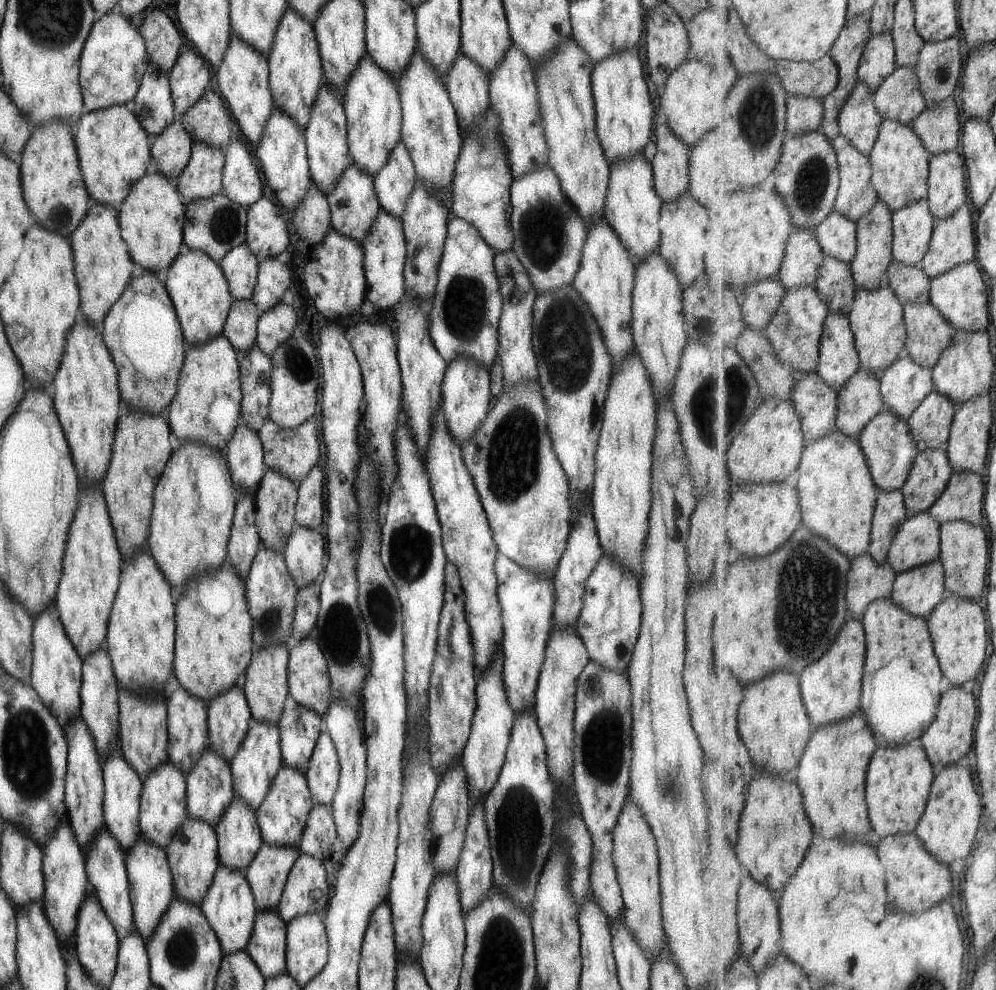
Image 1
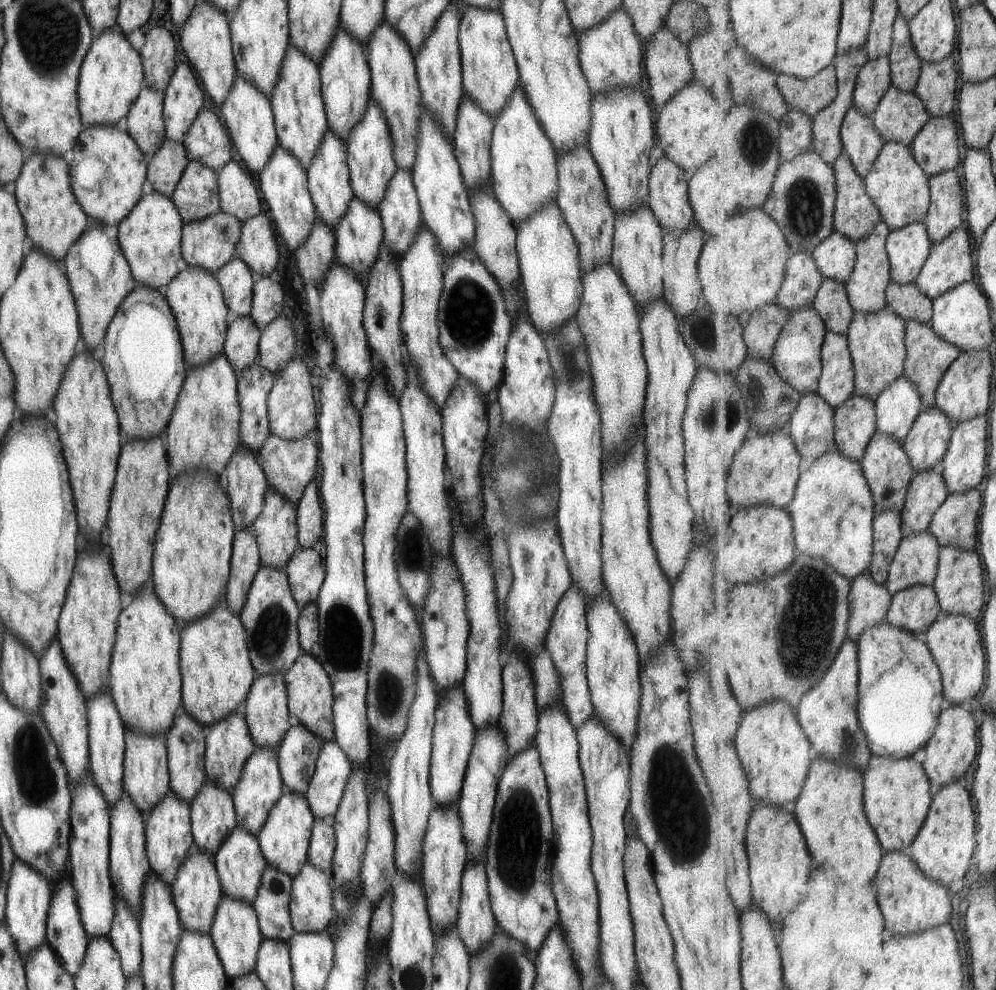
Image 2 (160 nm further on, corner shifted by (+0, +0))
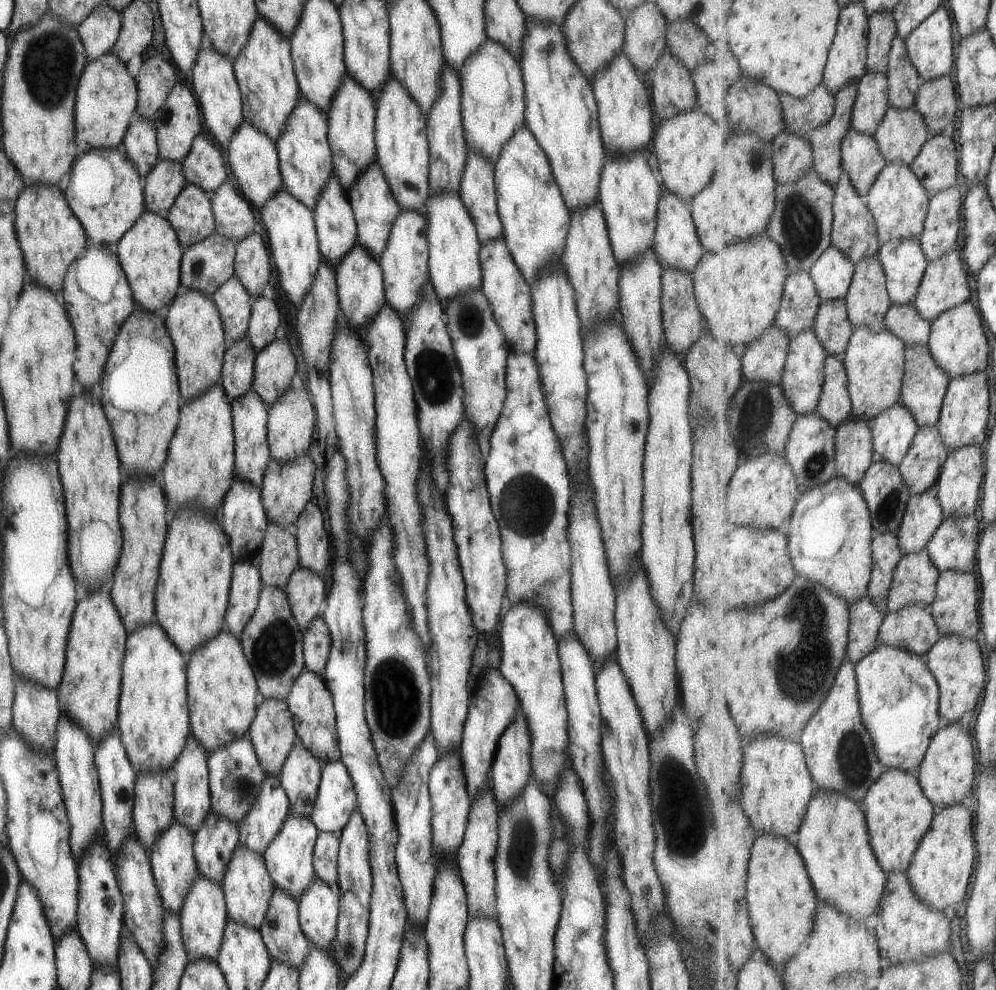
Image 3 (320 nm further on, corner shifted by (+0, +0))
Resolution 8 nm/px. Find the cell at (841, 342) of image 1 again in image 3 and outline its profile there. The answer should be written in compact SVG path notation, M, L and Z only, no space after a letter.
M827 357L826 380L818 404L821 415L836 430L851 416L854 405L848 389L848 374L843 357Z

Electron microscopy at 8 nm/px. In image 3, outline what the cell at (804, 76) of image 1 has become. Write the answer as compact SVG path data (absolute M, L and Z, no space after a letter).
M823 84L804 99L783 93L784 123L794 135L809 139L809 135L834 117L836 96Z

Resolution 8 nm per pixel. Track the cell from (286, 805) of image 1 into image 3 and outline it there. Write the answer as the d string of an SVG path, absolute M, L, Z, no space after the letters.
M289 812L283 818L279 832L269 840L269 844L263 852L265 868L274 882L274 886L285 890L285 894L289 894L294 899L297 899L297 896L307 888L307 884L313 880L315 875L312 867L312 848L317 834L319 831L309 817Z

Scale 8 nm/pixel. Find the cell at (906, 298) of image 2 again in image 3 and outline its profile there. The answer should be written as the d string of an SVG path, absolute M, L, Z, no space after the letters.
M892 305L886 316L886 329L898 336L906 346L930 342L932 323L926 321L913 305Z

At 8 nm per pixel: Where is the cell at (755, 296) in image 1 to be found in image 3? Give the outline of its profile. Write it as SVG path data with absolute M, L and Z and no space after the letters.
M773 325L741 353L745 380L781 386L791 339L786 331Z

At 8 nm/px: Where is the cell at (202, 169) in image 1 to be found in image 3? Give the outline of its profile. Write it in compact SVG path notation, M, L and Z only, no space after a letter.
M185 182L164 217L183 247L202 241L214 231L210 195L198 186Z

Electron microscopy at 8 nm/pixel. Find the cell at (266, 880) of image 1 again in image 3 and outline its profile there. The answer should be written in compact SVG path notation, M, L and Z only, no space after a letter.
M276 887L273 888L271 898L267 902L267 910L263 912L263 920L259 924L258 931L270 960L281 962L285 966L291 966L296 971L301 968L311 942L303 936L299 928L296 899L289 896L289 894L285 894L285 890Z

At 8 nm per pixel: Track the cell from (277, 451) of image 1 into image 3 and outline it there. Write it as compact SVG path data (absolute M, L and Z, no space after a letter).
M307 453L283 462L283 464L271 458L267 461L259 489L260 501L269 523L277 525L280 529L295 528L297 517L304 509L305 503L311 498L314 470L313 461Z

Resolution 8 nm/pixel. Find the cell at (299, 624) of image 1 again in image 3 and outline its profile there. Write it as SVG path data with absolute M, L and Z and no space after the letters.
M320 616L315 617L302 634L302 653L304 668L307 671L321 675L326 667L331 639L325 622Z

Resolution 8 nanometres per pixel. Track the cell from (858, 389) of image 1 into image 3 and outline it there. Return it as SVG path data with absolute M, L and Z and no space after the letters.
M851 416L836 430L836 458L837 476L847 479L847 482L858 487L876 460L874 434L868 421Z

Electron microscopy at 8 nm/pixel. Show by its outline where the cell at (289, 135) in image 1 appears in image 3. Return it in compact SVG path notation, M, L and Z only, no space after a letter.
M283 188L275 193L261 209L257 209L256 213L263 221L263 226L267 231L268 251L278 273L279 286L289 302L293 302L299 308L303 297L311 288L321 260L313 213Z

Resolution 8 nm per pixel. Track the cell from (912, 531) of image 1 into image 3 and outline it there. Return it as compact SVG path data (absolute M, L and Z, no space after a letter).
M926 548L917 554L905 555L894 572L889 612L894 613L913 605L925 605L930 610L938 596L940 575Z

